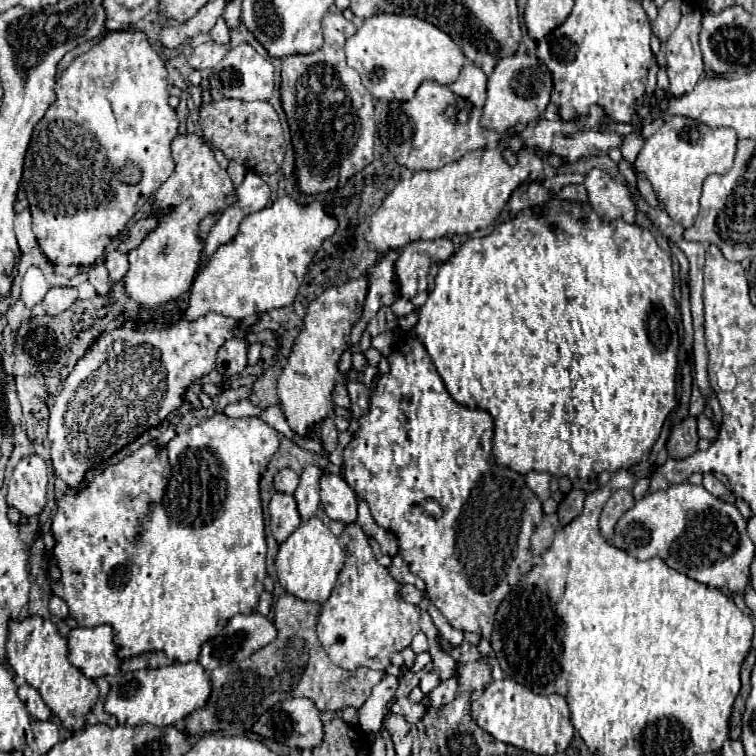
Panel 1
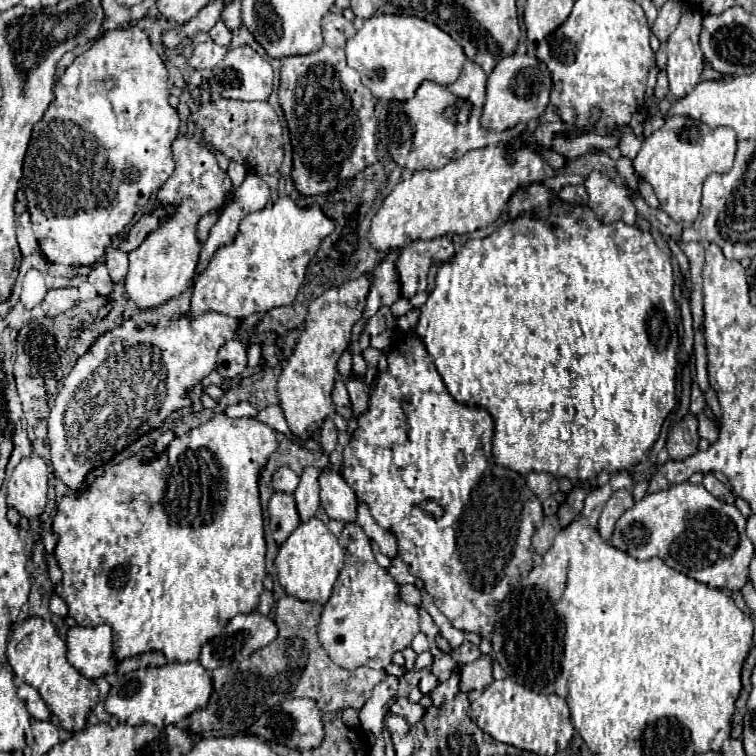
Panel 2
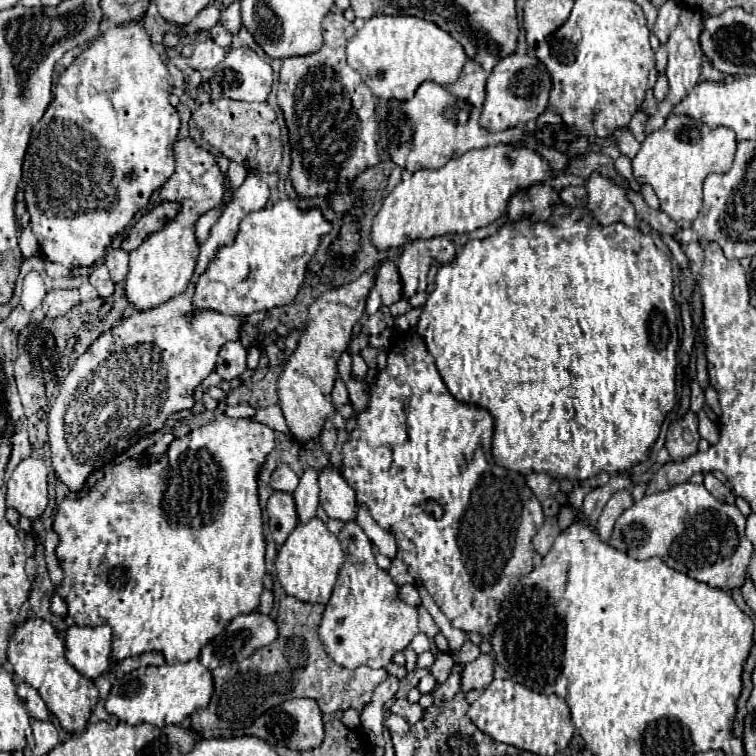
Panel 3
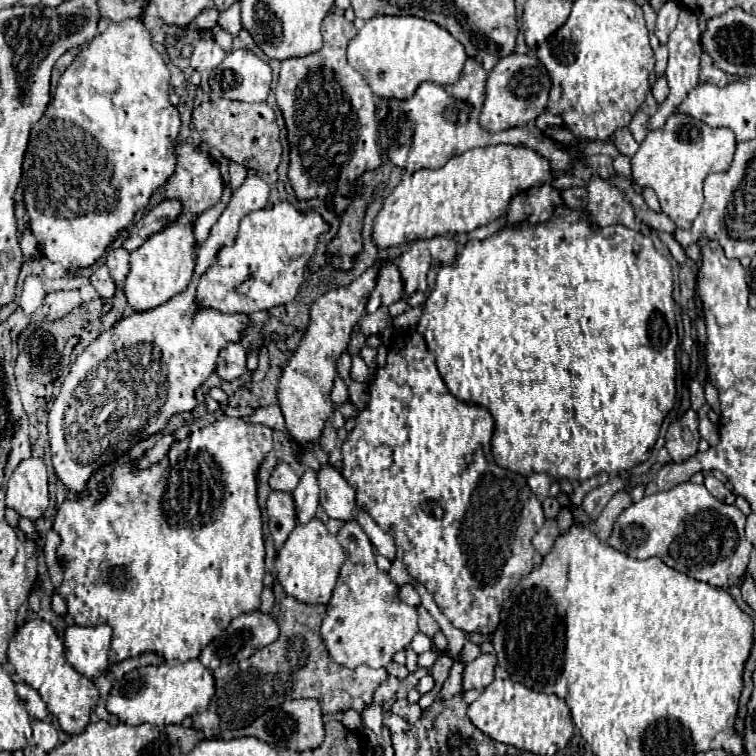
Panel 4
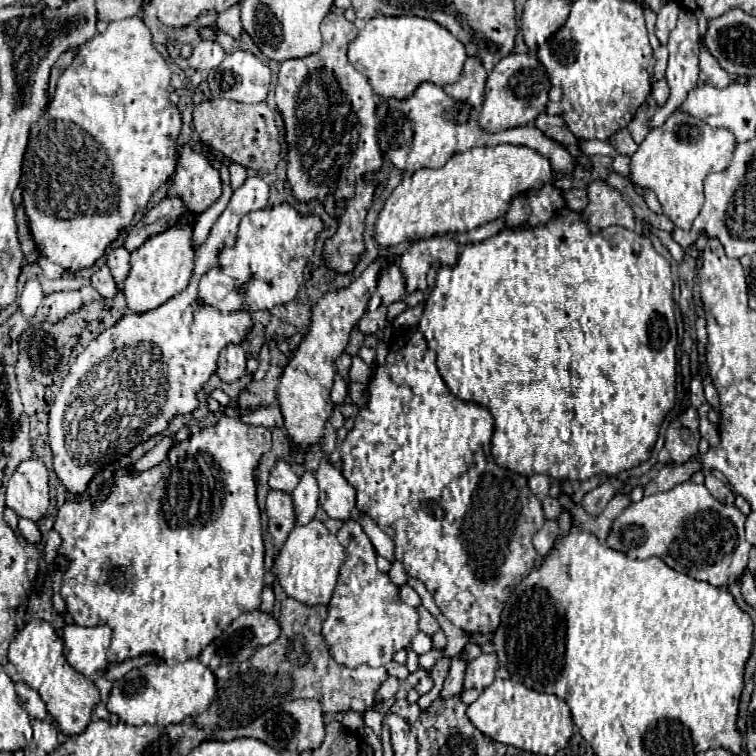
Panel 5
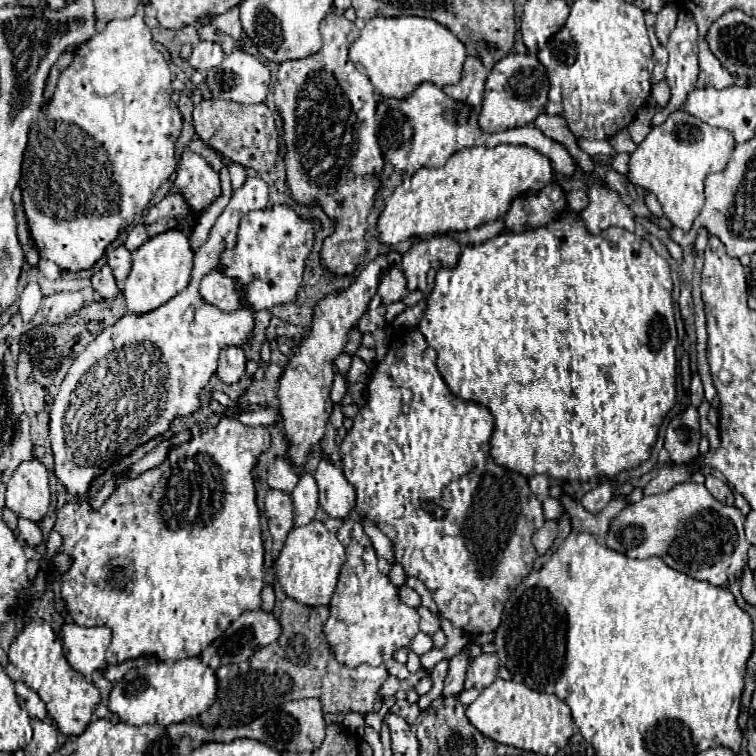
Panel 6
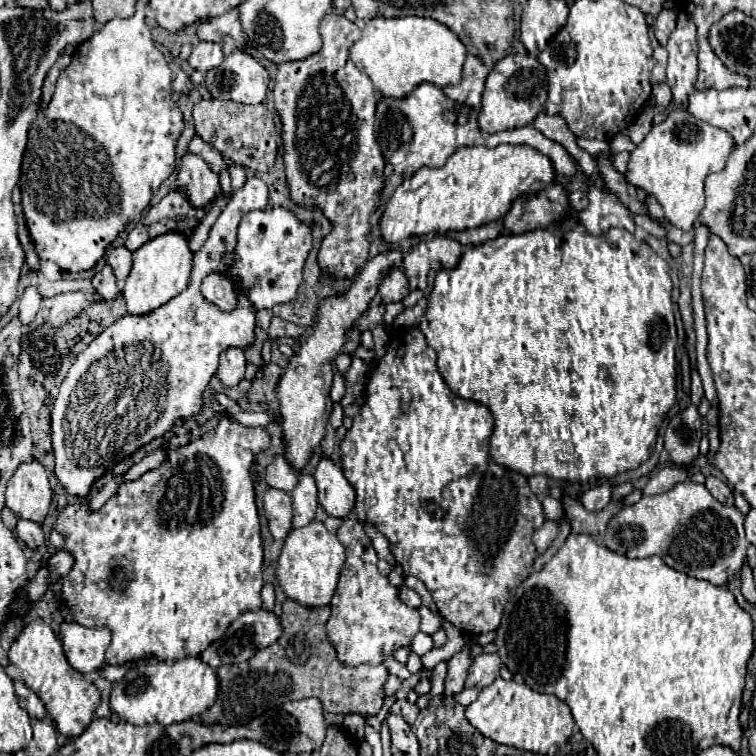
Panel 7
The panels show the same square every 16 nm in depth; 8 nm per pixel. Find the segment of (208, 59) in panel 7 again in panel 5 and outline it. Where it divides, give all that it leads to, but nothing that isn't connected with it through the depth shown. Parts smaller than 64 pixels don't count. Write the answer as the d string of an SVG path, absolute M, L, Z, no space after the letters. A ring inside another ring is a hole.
M202 40L196 48L194 48L194 52L192 52L192 56L188 58L188 62L190 62L190 66L194 68L194 70L198 70L198 72L208 72L208 70L212 70L212 68L216 68L222 60L224 60L224 50L220 48L220 44L218 42L212 42L212 40Z

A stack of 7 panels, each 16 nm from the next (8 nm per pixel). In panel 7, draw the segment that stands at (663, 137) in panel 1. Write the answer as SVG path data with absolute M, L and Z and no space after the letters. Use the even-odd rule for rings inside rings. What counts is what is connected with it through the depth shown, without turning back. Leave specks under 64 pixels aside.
M676 108L666 116L664 122L654 124L648 136L634 148L624 176L628 184L642 188L660 202L666 220L672 226L688 232L694 228L704 208L706 176L724 168L732 148L734 142L728 132L694 118L684 108Z

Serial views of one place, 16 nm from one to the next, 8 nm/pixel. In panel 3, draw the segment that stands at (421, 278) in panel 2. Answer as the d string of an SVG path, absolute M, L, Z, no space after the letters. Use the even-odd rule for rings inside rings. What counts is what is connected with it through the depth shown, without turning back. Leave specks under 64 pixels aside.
M448 236L410 242L398 258L398 270L404 282L404 296L410 298L414 292L426 291L430 264L450 263L455 256L456 246L452 238L448 240Z

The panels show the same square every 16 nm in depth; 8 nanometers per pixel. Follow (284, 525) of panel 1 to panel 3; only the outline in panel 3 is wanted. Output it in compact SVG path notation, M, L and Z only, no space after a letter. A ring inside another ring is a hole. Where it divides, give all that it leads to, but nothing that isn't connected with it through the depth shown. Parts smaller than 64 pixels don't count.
M272 492L272 496L268 498L268 526L272 532L272 538L276 542L276 548L280 548L288 534L296 528L298 524L298 516L296 516L296 506L294 506L294 498L292 494L286 492Z

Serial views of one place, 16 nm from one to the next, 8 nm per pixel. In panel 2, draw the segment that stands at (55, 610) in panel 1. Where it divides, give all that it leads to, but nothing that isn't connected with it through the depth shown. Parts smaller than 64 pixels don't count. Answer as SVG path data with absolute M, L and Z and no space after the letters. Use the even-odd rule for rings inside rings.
M52 596L52 600L50 600L50 612L52 614L56 614L56 616L62 616L62 618L66 618L68 616L68 606L66 606L66 602L60 598L60 596Z

